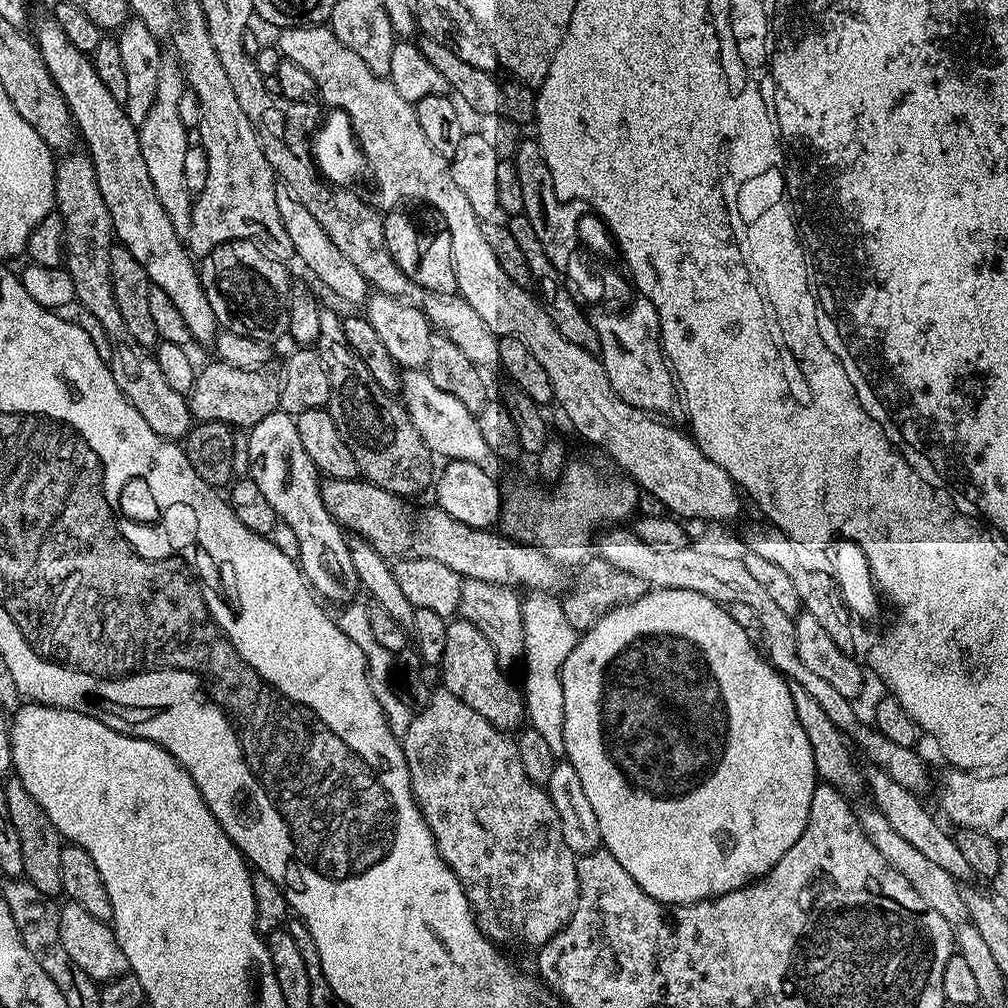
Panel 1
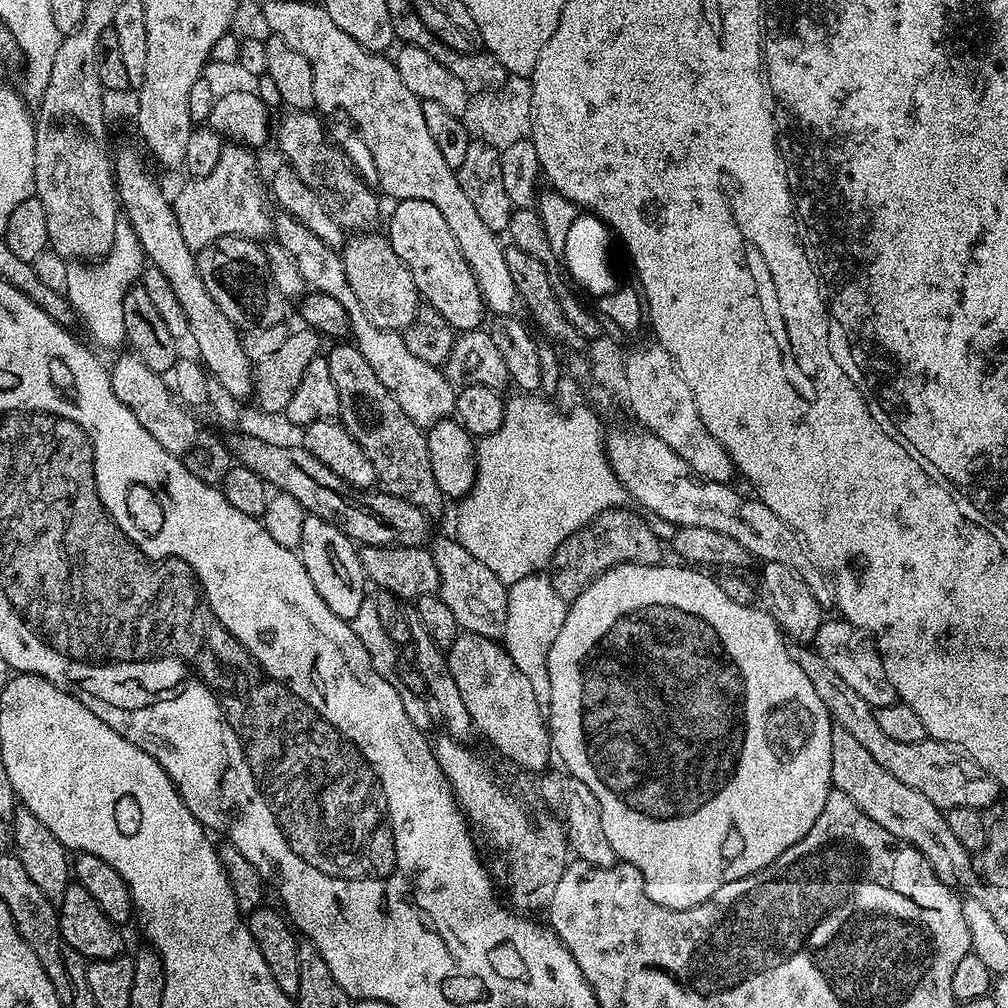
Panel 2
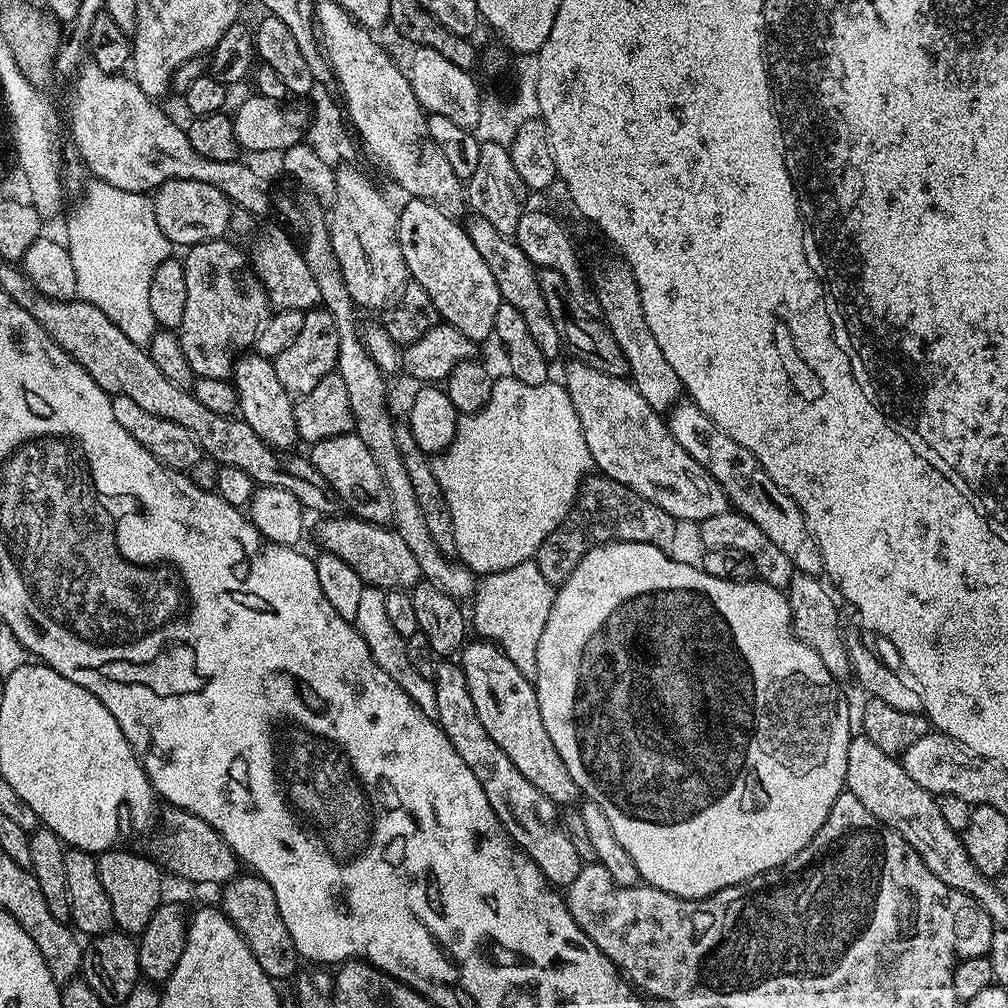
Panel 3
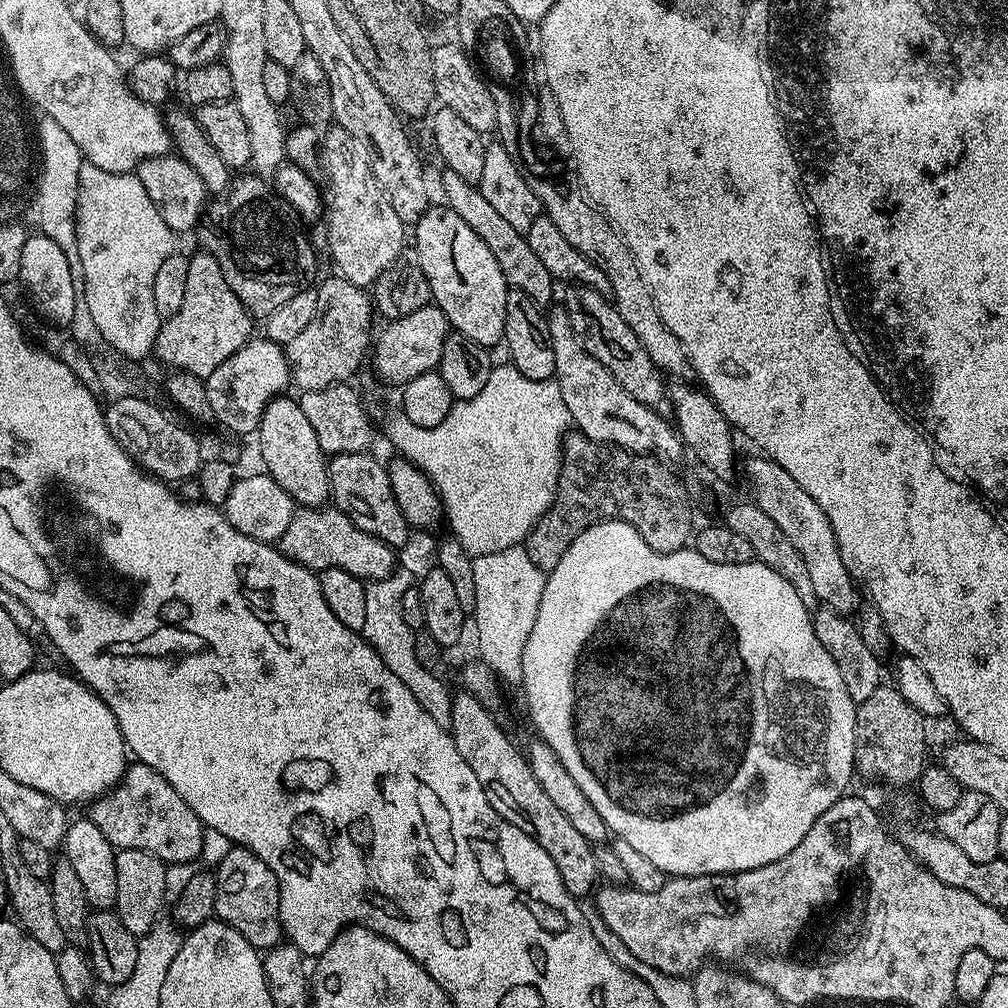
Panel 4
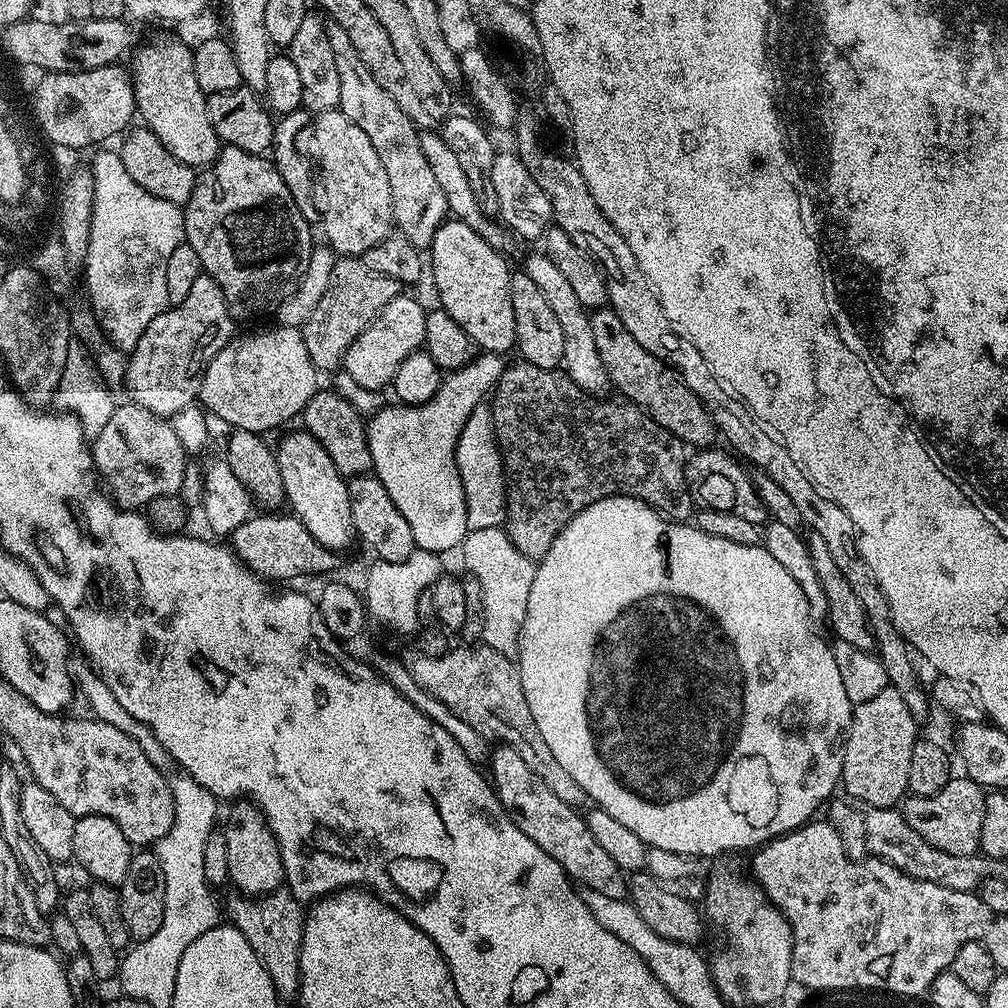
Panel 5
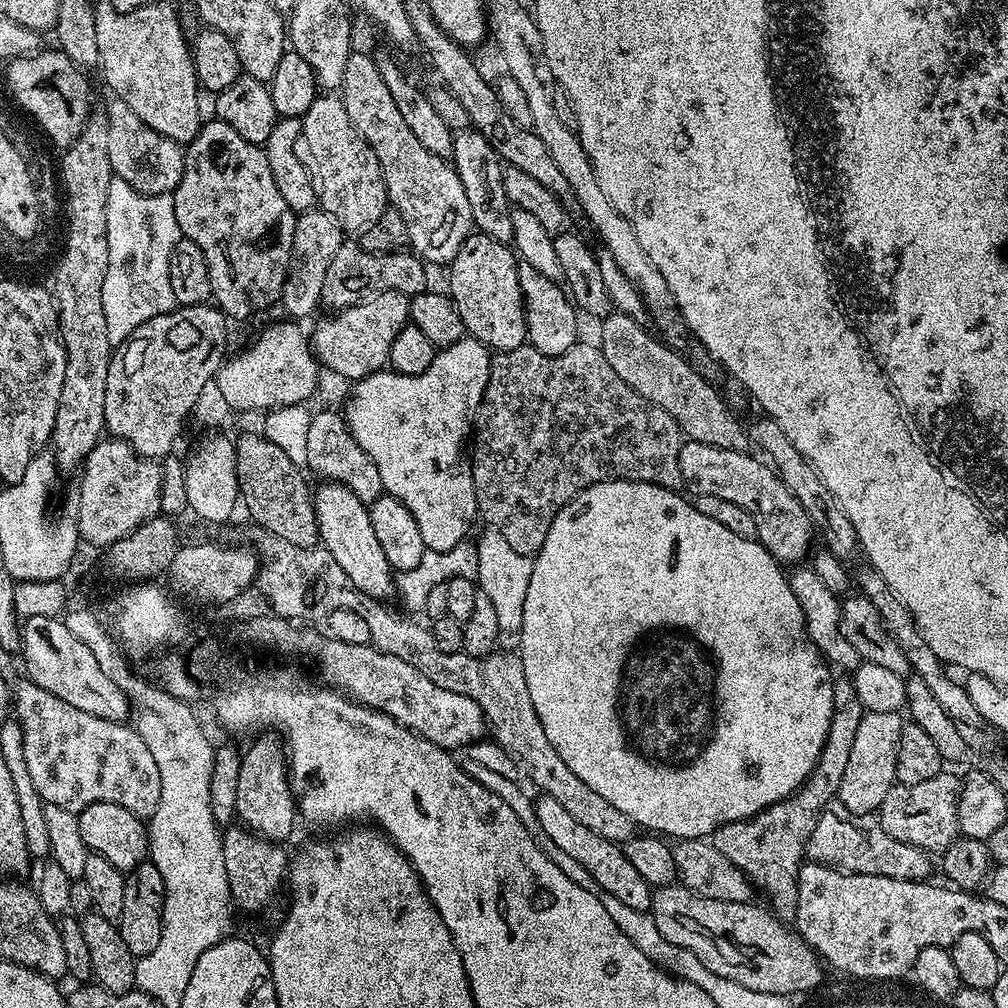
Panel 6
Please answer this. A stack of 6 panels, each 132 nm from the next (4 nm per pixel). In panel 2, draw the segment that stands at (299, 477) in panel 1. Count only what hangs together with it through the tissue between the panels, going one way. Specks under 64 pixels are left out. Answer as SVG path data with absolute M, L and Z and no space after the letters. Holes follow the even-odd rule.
M305 515L298 555L306 566L306 574L310 574L310 582L314 582L314 590L318 590L318 595L322 597L322 602L326 602L326 606L330 606L338 618L351 622L366 599L366 577L354 541L342 534L342 530L330 526L330 522L317 516Z

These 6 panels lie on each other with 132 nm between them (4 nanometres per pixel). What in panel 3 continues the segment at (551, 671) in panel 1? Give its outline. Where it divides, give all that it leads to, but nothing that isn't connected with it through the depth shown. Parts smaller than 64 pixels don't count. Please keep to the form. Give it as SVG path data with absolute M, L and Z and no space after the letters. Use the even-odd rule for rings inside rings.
M535 559L510 566L510 570L487 573L477 583L476 595L470 601L470 624L477 637L496 644L522 670L530 681L538 674L538 638L546 630L546 618L550 618L554 586L542 578Z

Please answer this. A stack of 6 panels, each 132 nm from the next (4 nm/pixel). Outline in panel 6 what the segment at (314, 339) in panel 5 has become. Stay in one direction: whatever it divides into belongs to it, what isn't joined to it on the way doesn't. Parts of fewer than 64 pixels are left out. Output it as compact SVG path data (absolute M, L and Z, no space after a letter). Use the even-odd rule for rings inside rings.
M348 238L342 246L338 246L338 254L330 261L330 267L326 270L326 278L322 281L322 294L320 295L321 305L328 310L339 310L342 308L356 307L357 297L352 297L352 292L364 292L360 294L375 294L378 292L403 292L405 296L411 298L425 291L428 276L424 273L426 269L425 261L421 260L415 252L411 250L401 250L398 252L366 252L360 247L355 239Z

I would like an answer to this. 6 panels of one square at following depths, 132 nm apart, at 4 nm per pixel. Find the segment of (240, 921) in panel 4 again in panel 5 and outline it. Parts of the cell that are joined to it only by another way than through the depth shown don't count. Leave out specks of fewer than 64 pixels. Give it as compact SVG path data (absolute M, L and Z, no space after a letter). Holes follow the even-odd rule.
M236 802L231 805L231 808L228 826L224 826L222 830L226 838L228 878L231 887L236 887L233 889L246 897L266 897L285 883L278 842L266 822L264 813L255 804Z

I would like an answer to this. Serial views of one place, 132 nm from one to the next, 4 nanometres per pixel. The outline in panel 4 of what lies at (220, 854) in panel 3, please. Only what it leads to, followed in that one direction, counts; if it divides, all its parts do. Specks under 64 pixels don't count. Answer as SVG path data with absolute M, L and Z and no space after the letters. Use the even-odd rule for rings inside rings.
M132 762L124 769L120 783L111 792L91 801L90 819L106 834L113 848L133 848L154 854L165 865L192 864L200 857L205 827L200 819L178 798L178 790L150 766Z

